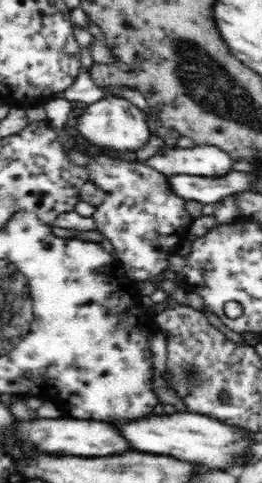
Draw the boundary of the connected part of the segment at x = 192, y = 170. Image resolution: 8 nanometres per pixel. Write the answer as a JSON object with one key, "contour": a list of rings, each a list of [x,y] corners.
{"contour":[[[199,145],[187,149],[169,148],[163,155],[155,154],[144,161],[149,167],[160,171],[163,175],[175,174],[198,175],[207,177],[221,177],[233,170],[233,160],[228,153],[220,147],[210,145]]]}

